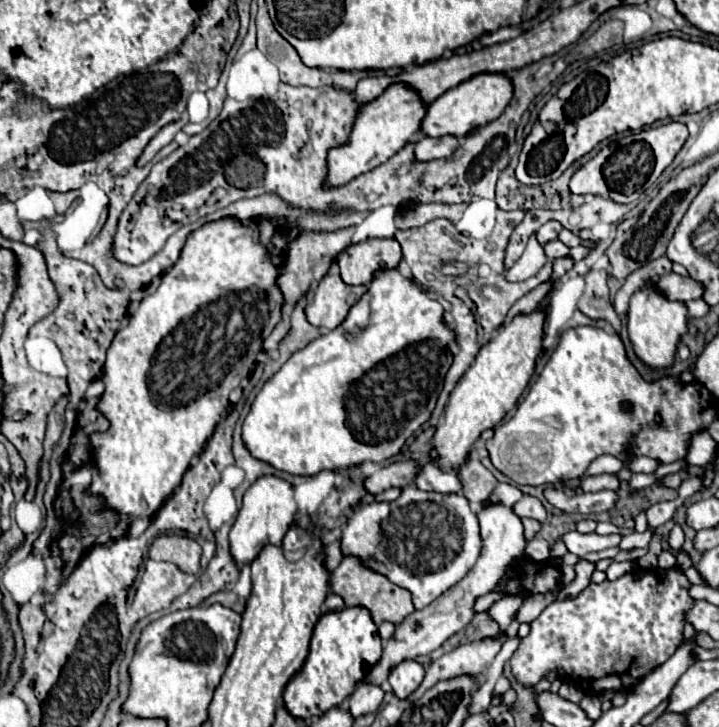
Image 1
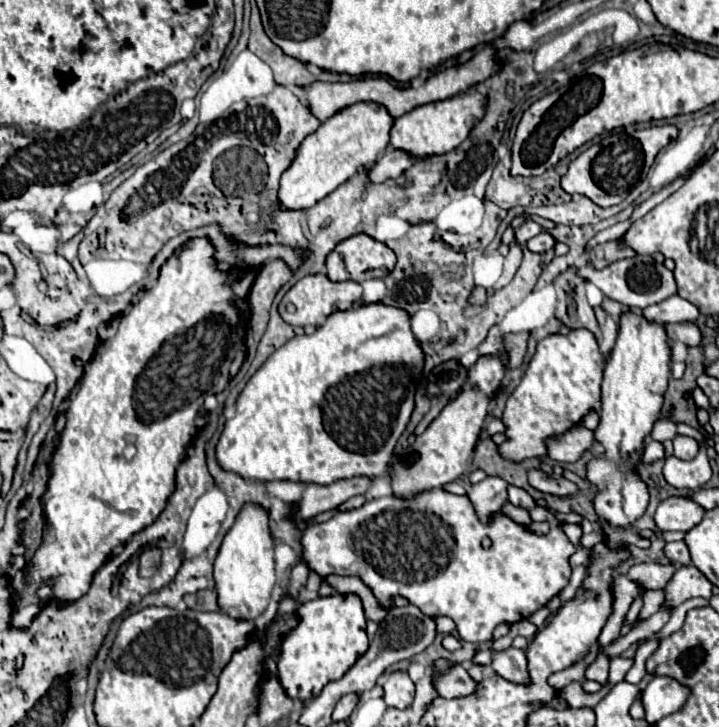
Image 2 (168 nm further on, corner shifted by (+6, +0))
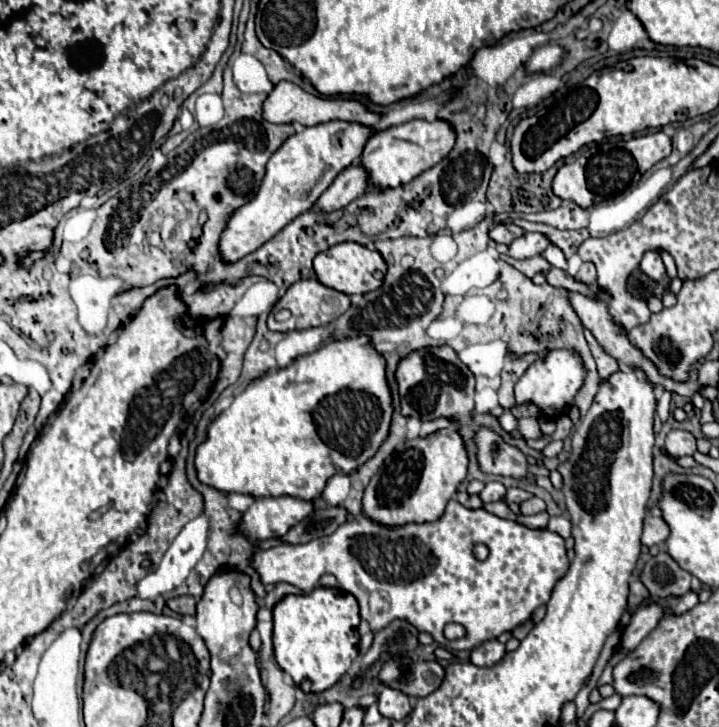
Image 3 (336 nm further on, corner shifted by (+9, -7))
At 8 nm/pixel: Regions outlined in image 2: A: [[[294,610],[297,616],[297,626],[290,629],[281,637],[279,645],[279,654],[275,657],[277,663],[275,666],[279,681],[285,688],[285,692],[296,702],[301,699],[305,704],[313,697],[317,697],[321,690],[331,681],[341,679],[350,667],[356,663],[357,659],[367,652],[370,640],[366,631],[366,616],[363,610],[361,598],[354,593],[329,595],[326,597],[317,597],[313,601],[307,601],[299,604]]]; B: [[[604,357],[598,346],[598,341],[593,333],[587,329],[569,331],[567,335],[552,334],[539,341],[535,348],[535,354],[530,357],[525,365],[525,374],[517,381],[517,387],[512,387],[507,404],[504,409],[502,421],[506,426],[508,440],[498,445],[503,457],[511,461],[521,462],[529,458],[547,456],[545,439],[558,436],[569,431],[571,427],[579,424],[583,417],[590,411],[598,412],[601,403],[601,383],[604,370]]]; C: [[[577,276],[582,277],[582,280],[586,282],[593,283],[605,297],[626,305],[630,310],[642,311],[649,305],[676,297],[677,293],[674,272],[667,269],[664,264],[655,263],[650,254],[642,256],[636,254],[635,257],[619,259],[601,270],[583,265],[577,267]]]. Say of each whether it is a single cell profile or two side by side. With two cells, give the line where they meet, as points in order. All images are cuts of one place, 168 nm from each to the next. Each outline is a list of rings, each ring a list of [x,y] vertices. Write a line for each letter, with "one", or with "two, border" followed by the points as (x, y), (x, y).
A: one
B: one
C: one

